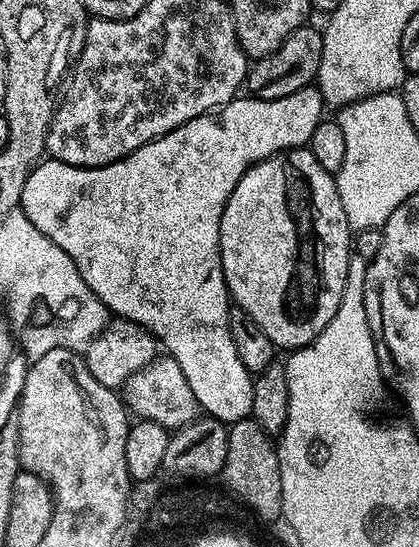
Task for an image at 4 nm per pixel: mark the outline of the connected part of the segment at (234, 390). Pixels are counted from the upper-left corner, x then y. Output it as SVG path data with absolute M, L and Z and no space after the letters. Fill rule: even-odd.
M314 85L300 89L296 93L288 93L288 97L280 97L279 99L242 98L235 97L229 103L225 103L221 109L209 115L196 117L192 121L172 129L167 135L153 139L148 145L136 149L123 159L117 159L115 163L109 163L103 167L73 167L67 163L61 163L59 159L43 158L24 181L20 204L20 210L28 217L28 221L32 221L32 225L36 225L36 229L40 229L40 233L44 233L52 241L56 241L56 245L60 245L60 249L64 249L64 253L68 253L68 257L72 257L80 277L84 277L88 289L92 289L92 293L96 293L96 297L100 297L107 312L113 313L117 318L127 319L146 328L164 348L165 354L176 360L180 369L184 369L184 377L188 377L188 385L192 389L192 393L196 393L199 408L209 418L218 419L227 425L241 419L251 418L254 380L252 372L244 369L244 361L240 361L240 353L236 353L236 344L233 343L230 332L232 300L230 292L226 290L226 282L222 272L220 217L224 213L224 205L228 205L228 197L232 197L232 189L236 189L240 177L244 177L244 173L249 167L264 162L268 157L278 154L279 151L291 151L294 147L306 147L316 125L324 118L322 95L317 86Z

